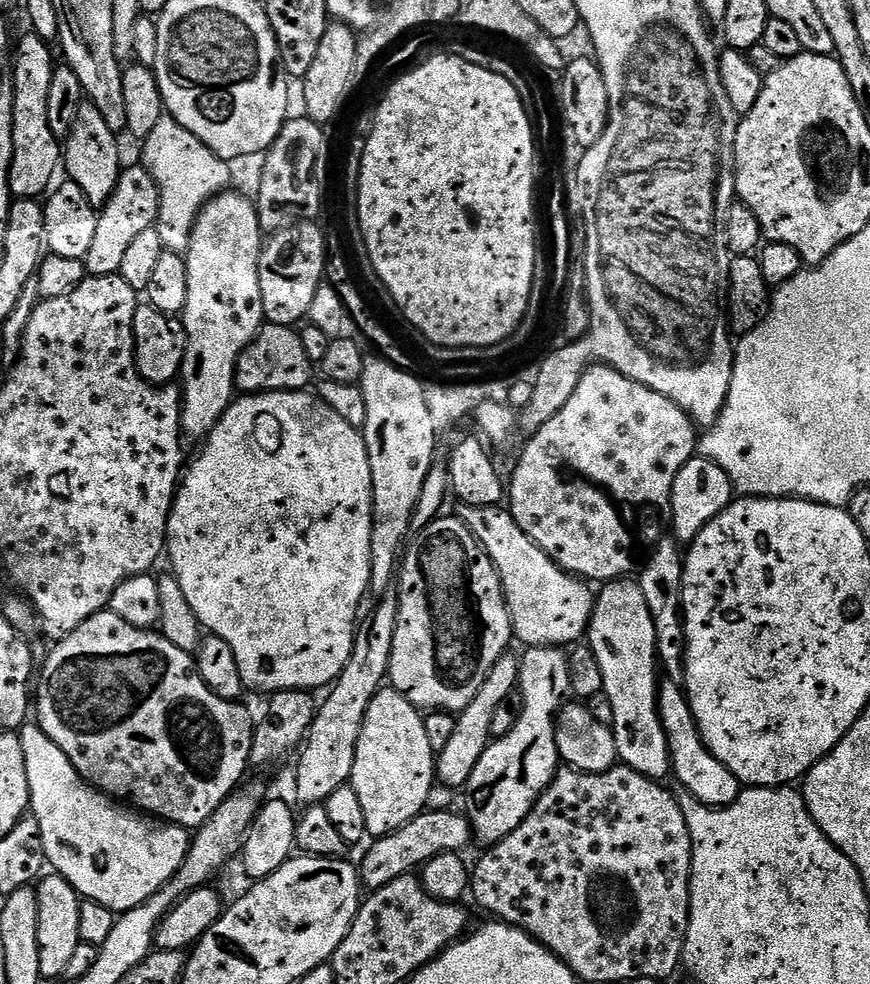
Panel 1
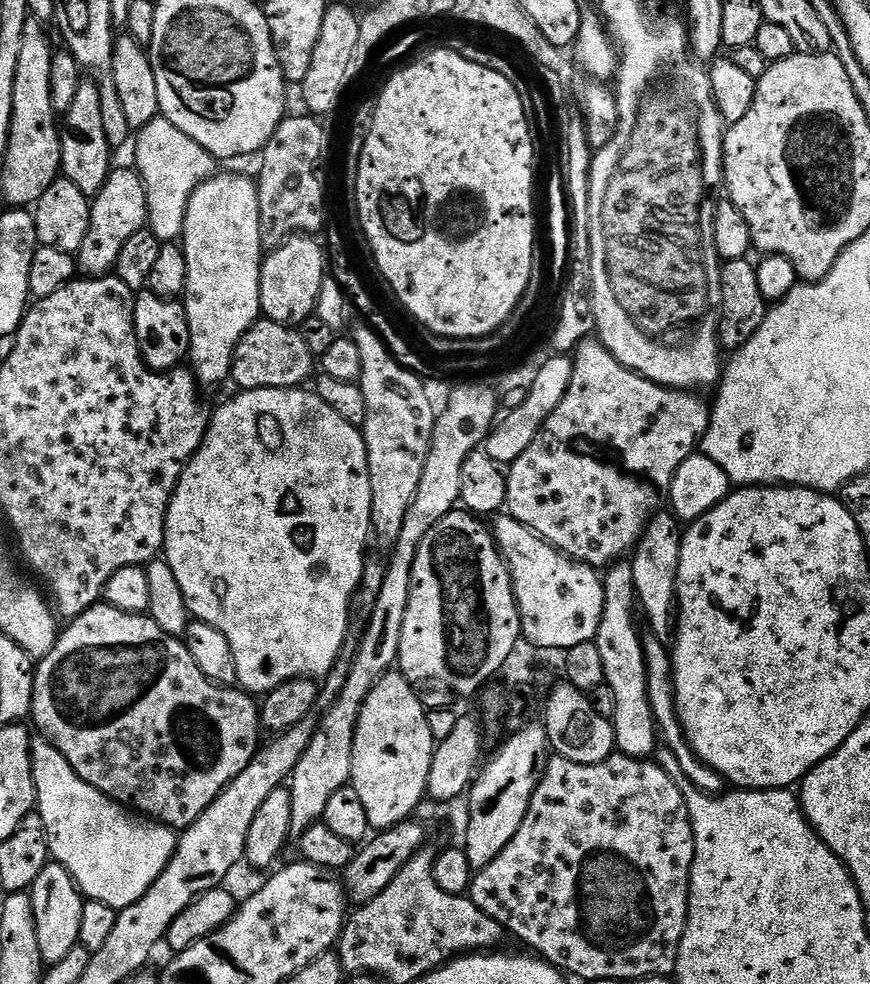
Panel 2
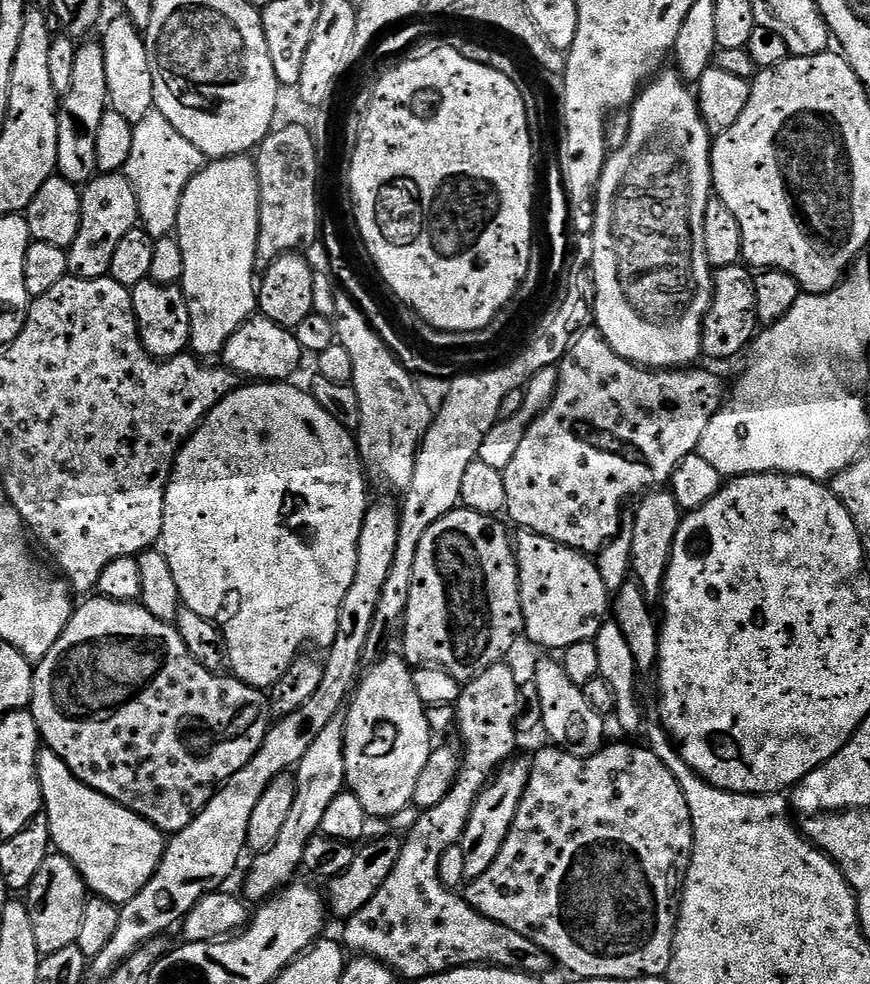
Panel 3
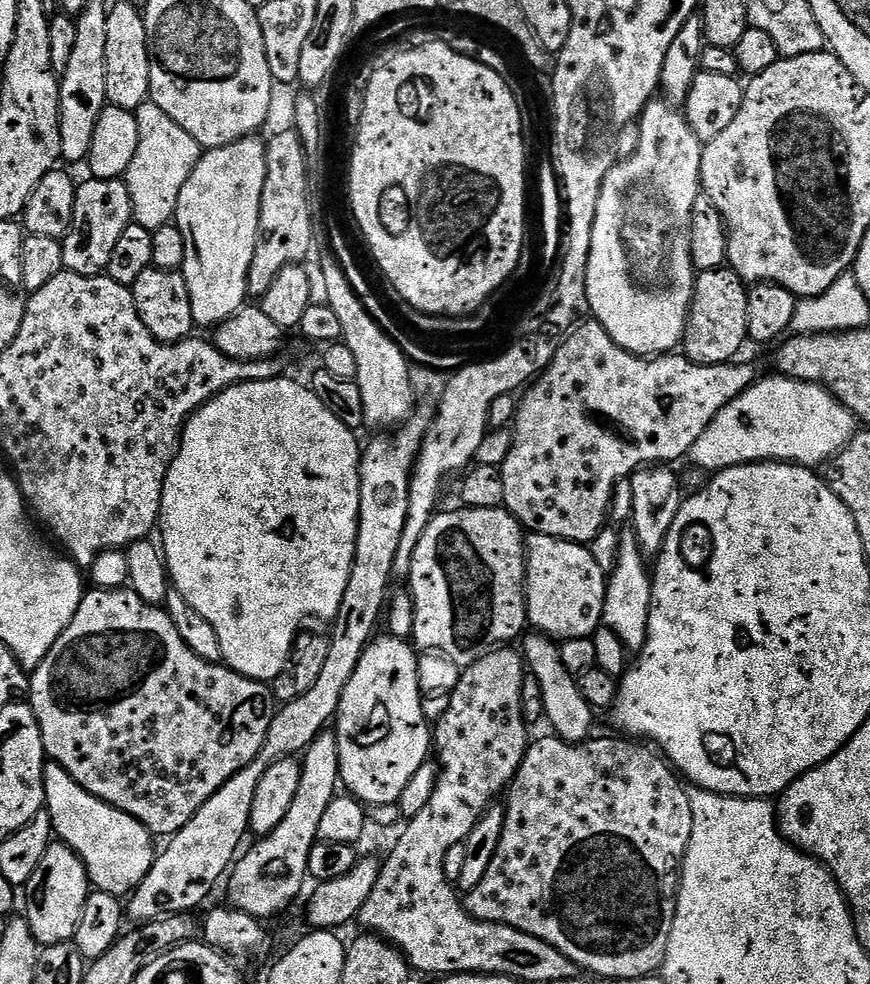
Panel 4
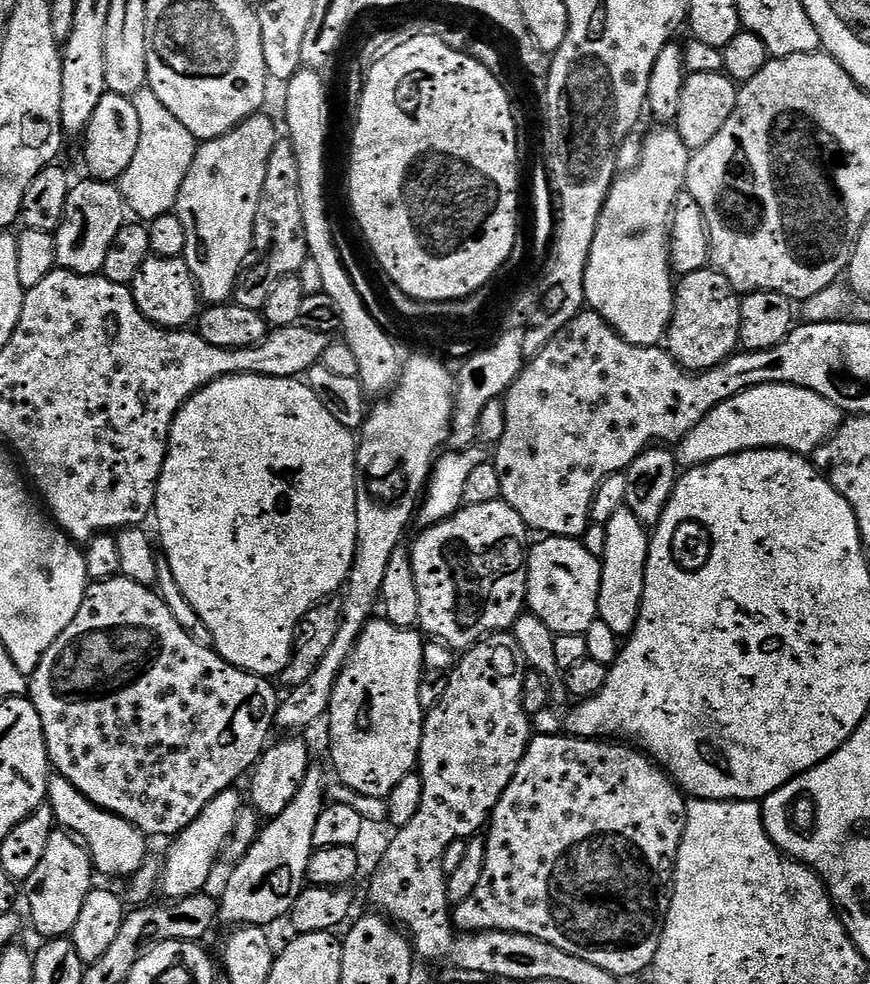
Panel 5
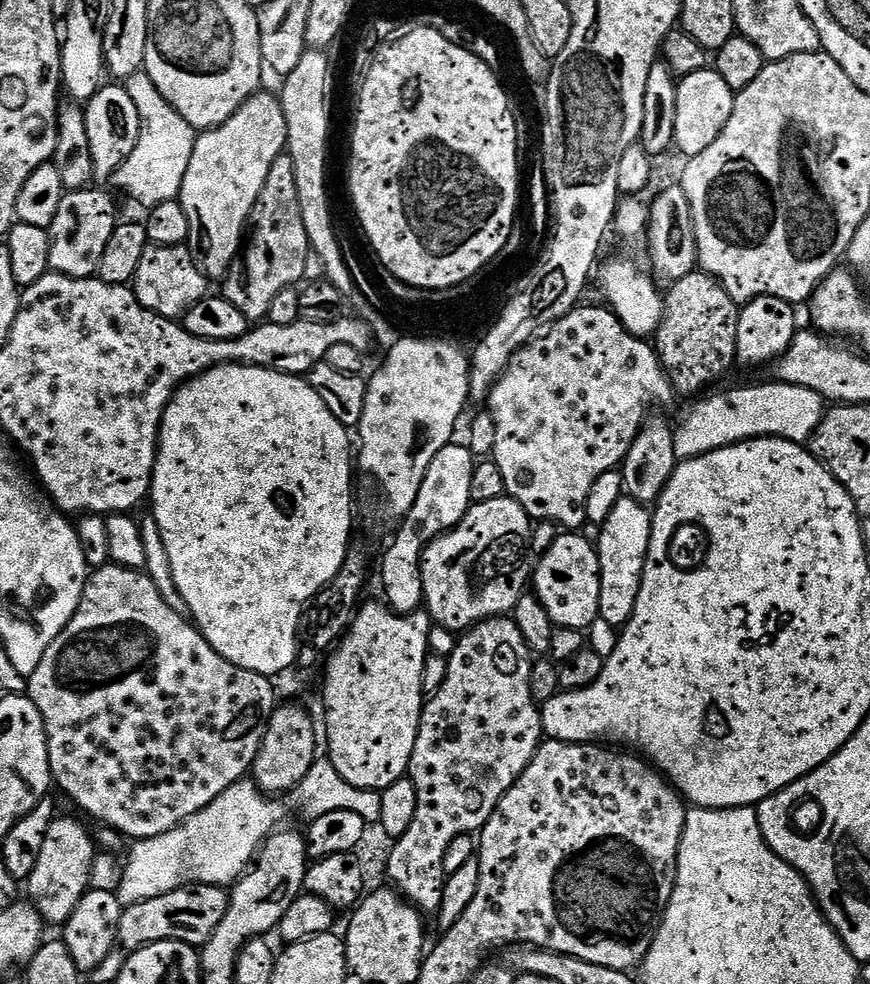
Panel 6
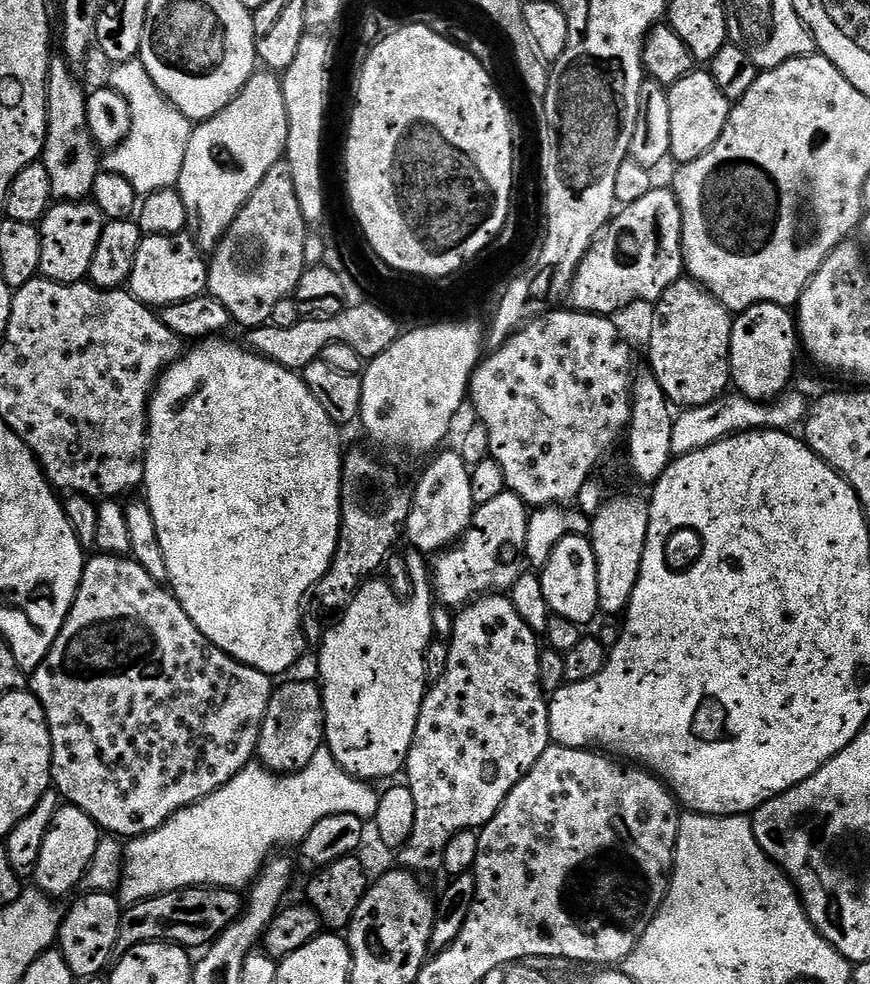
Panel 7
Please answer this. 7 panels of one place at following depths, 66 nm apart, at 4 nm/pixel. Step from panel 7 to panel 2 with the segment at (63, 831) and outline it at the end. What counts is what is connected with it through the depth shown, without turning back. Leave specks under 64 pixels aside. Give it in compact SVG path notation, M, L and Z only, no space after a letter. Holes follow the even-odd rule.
M55 862L47 864L42 874L34 878L30 895L34 906L34 926L38 930L40 957L48 966L62 962L62 958L66 958L66 954L70 954L70 950L79 945L85 897L72 875L61 864Z

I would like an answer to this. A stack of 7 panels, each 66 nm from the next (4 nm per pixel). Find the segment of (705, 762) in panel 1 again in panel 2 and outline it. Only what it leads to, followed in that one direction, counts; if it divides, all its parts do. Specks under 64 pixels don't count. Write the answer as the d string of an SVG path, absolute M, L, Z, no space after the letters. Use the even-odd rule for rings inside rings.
M648 634L643 637L644 661L647 666L647 698L650 702L652 717L655 718L657 731L663 745L671 750L678 758L678 764L682 768L683 776L691 782L694 787L708 795L719 795L726 788L724 777L720 776L712 767L706 766L693 752L685 738L684 728L677 717L676 696L672 684L671 653L667 645L661 643L655 636Z

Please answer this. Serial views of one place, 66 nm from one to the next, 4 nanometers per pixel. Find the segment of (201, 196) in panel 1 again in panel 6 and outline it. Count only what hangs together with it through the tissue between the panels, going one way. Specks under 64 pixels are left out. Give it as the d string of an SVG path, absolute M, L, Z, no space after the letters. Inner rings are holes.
M141 70L133 74L126 81L126 88L128 88L129 98L132 99L129 100L131 107L138 110L140 133L138 134L138 144L134 146L134 154L130 154L130 158L126 158L126 162L122 162L122 166L115 174L114 184L117 184L130 199L145 204L145 209L151 210L157 208L162 202L170 202L179 197L182 178L186 178L186 166L190 166L190 154L194 154L198 132L173 110L170 102L166 102L166 98L162 98L162 94L154 86L154 82L149 78L147 72Z

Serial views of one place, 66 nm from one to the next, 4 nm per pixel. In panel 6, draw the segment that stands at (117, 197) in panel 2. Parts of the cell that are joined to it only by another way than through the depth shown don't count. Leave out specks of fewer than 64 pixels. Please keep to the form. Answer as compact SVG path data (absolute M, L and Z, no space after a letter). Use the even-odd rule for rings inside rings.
M96 186L65 191L62 202L58 202L58 214L54 214L54 222L47 228L49 269L79 280L95 277L106 242L110 242L117 223L115 202Z

